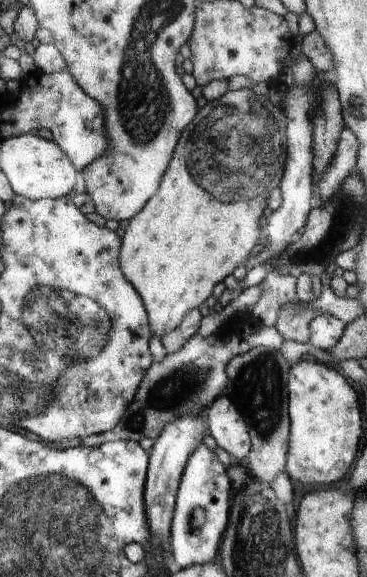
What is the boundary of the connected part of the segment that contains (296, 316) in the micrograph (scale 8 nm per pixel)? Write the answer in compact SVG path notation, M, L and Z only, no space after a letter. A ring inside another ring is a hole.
M294 301L280 307L276 330L282 335L283 340L296 342L309 342L311 337L310 323L313 318L322 314L320 309L312 308L310 303ZM296 304L300 304L299 307Z

